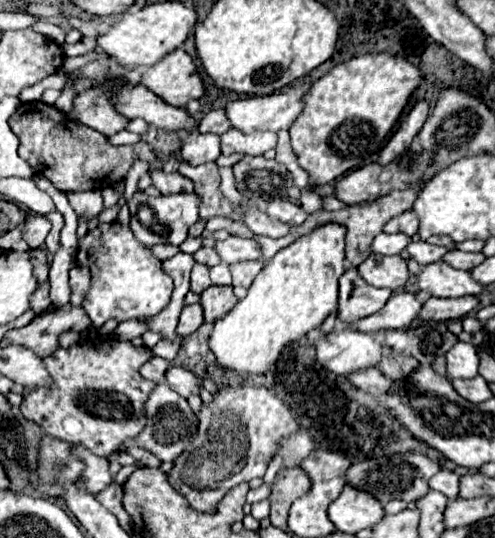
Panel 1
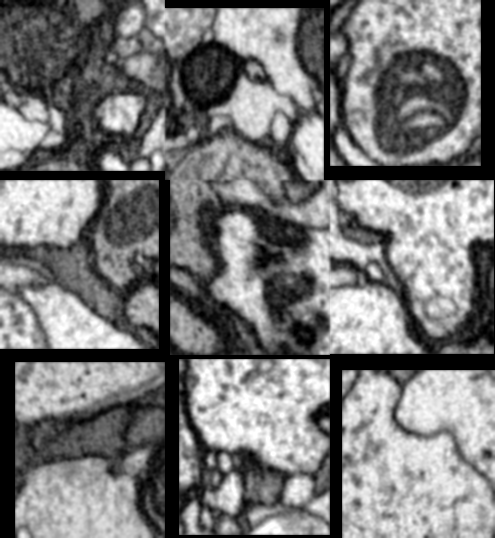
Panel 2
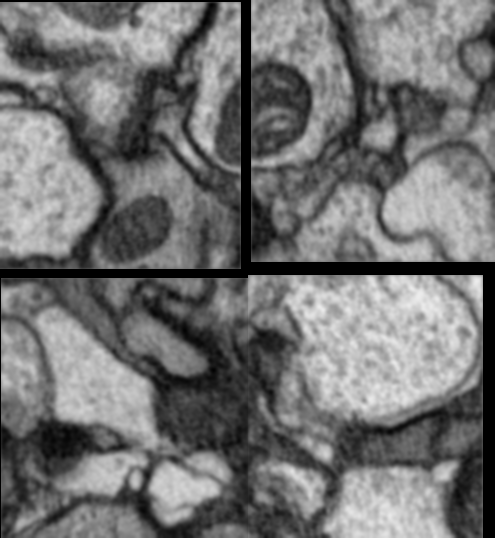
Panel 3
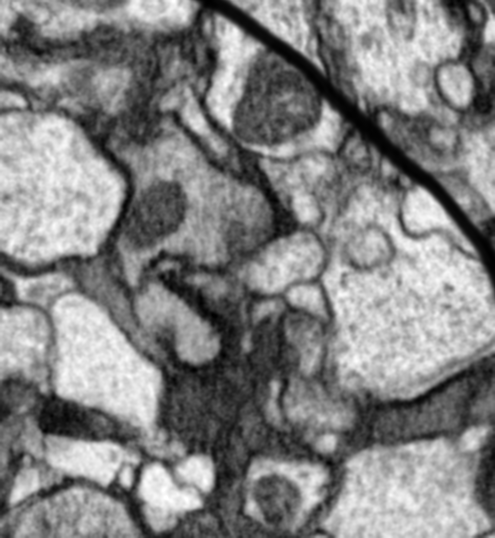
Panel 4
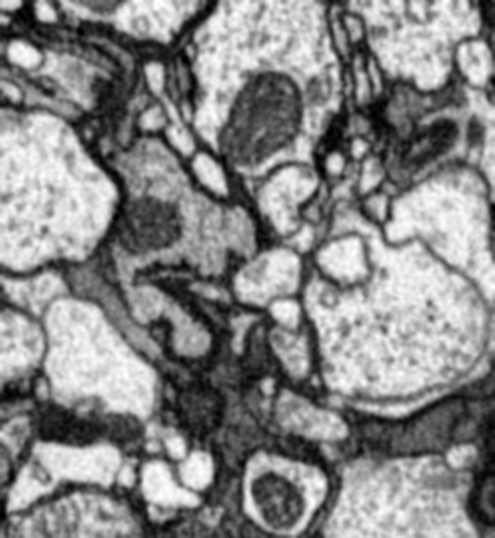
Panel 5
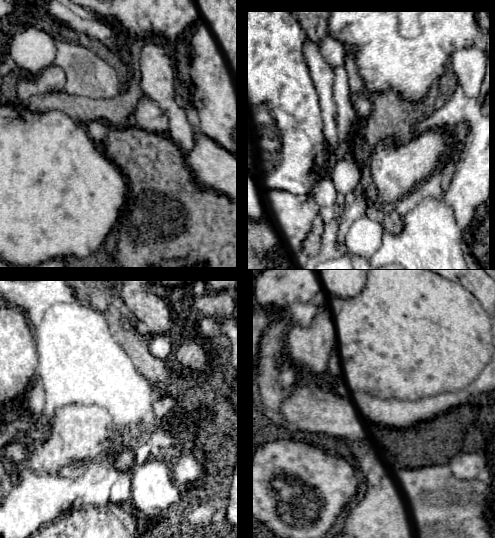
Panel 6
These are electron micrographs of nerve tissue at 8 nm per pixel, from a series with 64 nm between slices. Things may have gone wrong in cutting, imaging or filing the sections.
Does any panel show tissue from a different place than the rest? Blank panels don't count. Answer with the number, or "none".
1

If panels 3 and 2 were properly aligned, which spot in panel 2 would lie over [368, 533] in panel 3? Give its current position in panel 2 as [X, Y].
[60, 526]

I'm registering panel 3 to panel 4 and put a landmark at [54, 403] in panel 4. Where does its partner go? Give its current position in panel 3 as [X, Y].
[53, 426]

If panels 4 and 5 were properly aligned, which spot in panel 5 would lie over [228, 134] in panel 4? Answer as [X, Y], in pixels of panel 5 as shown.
[216, 158]

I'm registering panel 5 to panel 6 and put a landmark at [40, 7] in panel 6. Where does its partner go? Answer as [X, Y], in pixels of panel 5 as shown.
[33, 13]

